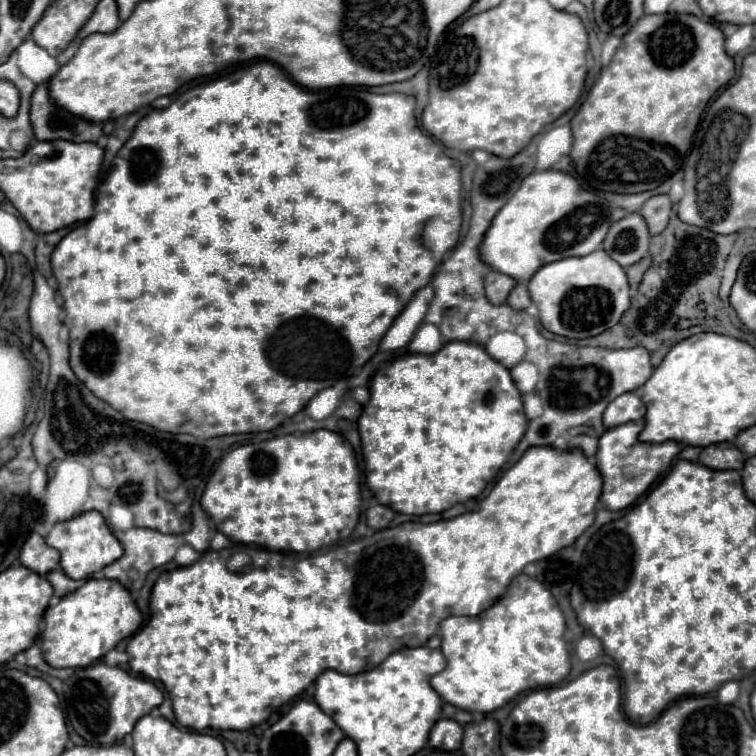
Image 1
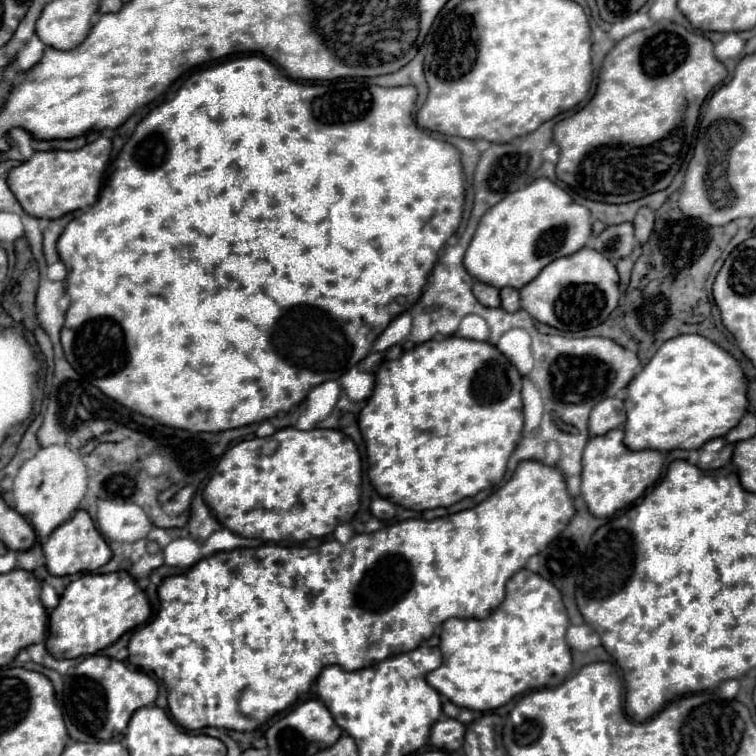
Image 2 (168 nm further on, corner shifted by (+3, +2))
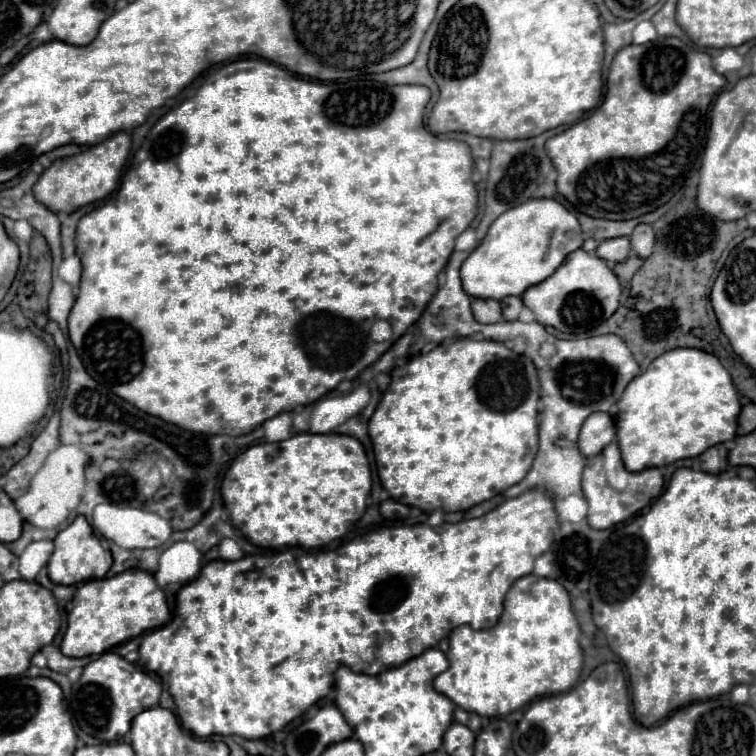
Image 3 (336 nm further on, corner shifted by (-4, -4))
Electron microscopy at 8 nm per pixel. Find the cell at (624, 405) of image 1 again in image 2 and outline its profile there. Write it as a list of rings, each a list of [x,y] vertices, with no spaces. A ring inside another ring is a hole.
[[[603,399],[599,401],[589,415],[589,433],[591,437],[603,435],[611,429],[619,429],[625,423],[625,407],[621,399]]]

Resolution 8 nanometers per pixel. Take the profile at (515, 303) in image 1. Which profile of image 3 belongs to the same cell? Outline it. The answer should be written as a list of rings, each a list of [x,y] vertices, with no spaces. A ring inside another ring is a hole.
[[[504,297],[500,303],[502,303],[504,319],[508,319],[508,321],[516,321],[520,311],[524,309],[524,303],[522,303],[520,297]]]

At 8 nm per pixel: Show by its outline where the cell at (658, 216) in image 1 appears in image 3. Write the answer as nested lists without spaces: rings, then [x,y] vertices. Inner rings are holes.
[[[640,223],[634,229],[634,233],[630,235],[630,241],[632,241],[632,249],[636,251],[636,255],[646,259],[654,249],[654,229],[652,229],[652,225]]]

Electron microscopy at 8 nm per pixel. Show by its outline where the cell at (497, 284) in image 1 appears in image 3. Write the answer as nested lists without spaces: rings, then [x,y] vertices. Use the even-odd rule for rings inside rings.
[[[474,299],[472,313],[480,323],[498,323],[502,321],[502,309],[496,299]]]

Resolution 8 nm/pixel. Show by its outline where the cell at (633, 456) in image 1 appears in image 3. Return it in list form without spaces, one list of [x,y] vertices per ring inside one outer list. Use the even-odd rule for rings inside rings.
[[[612,441],[602,453],[592,457],[592,461],[588,459],[588,465],[584,467],[582,489],[590,505],[588,509],[590,527],[608,529],[620,521],[634,517],[638,511],[642,511],[646,505],[650,505],[652,499],[656,499],[662,493],[662,487],[664,487],[664,477],[658,467],[648,467],[638,473],[628,471],[622,463],[618,441]]]

